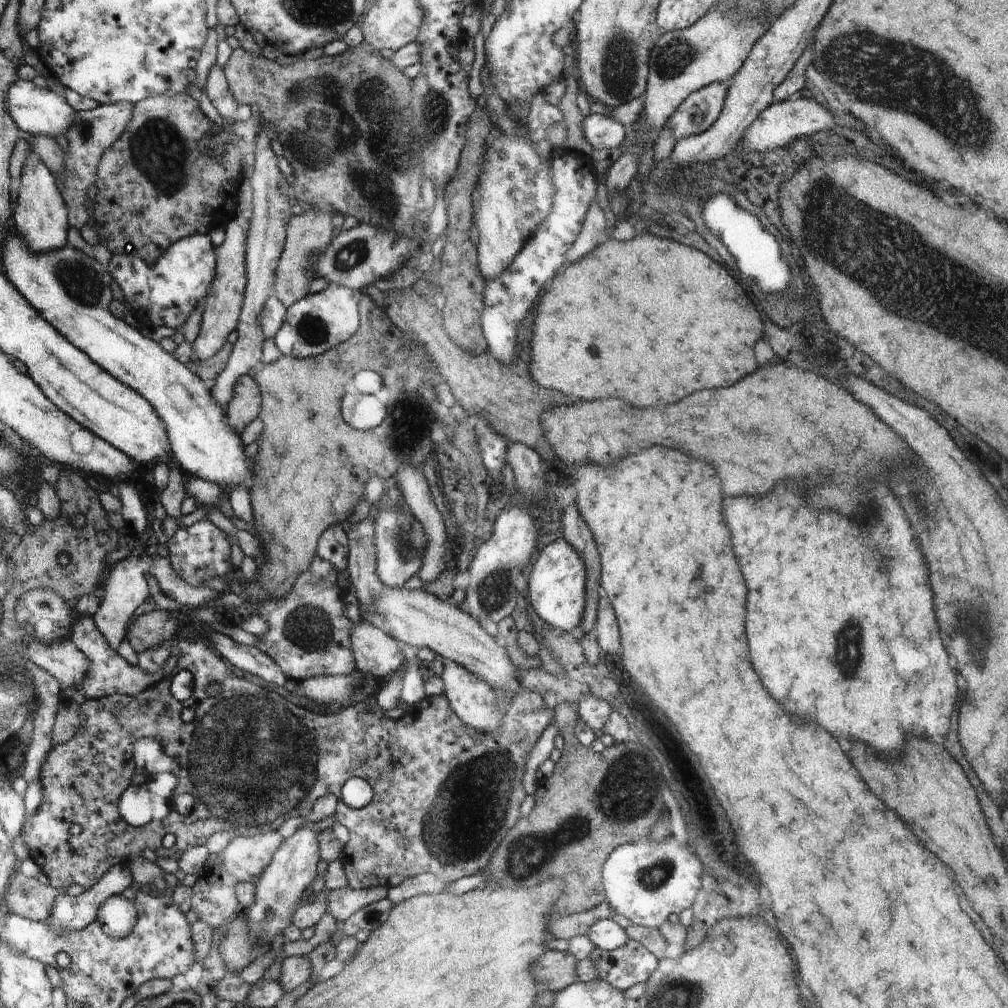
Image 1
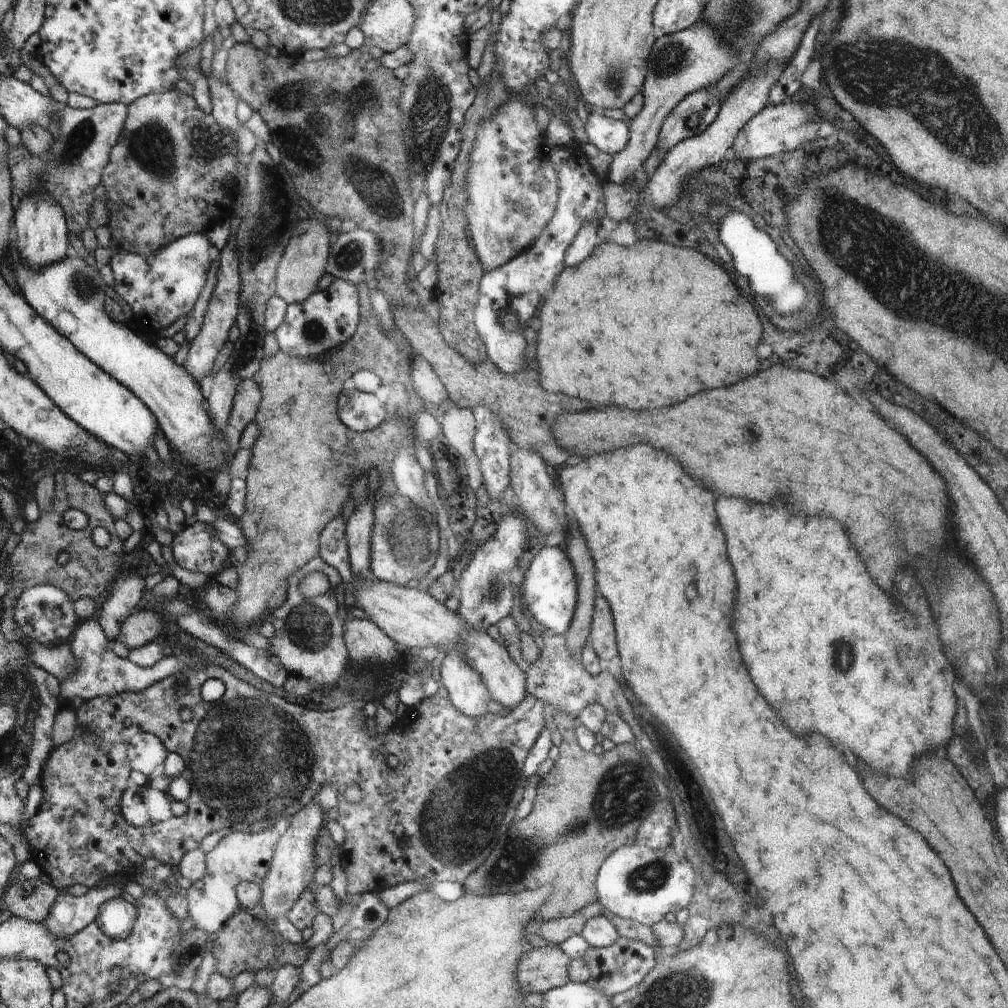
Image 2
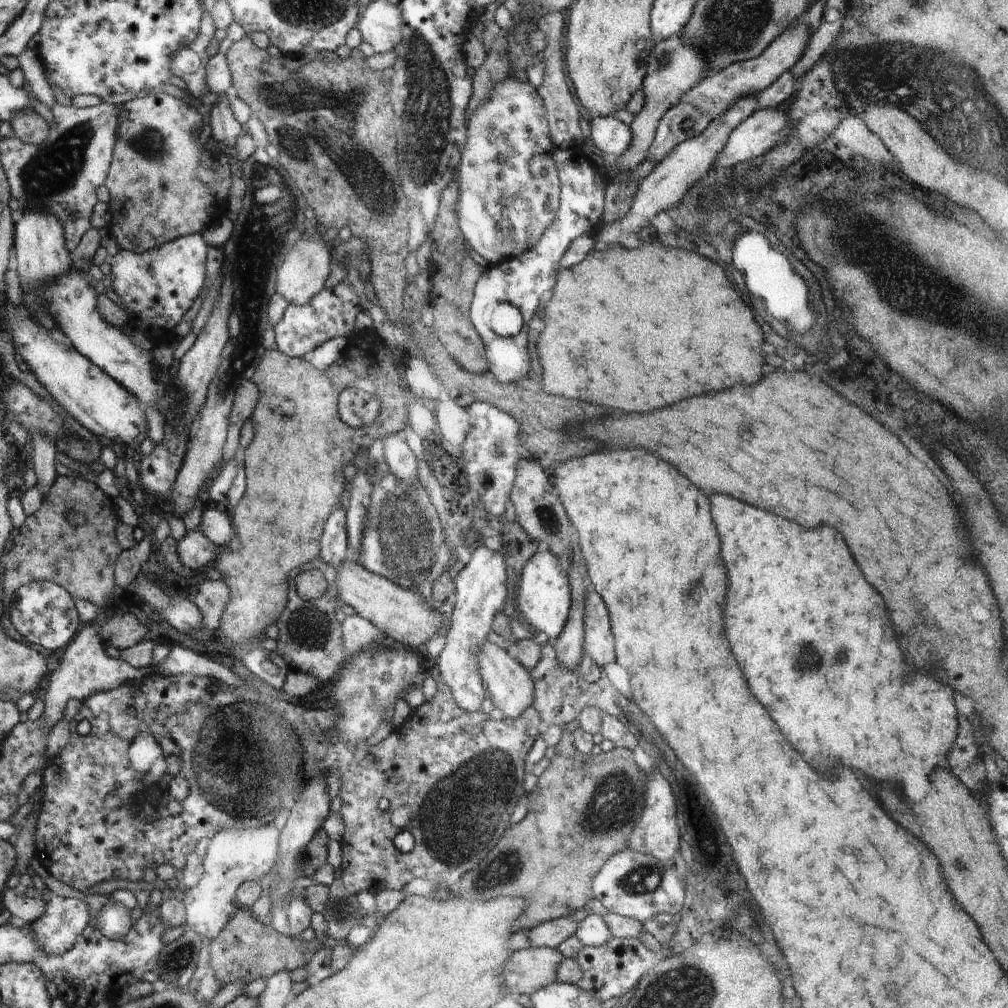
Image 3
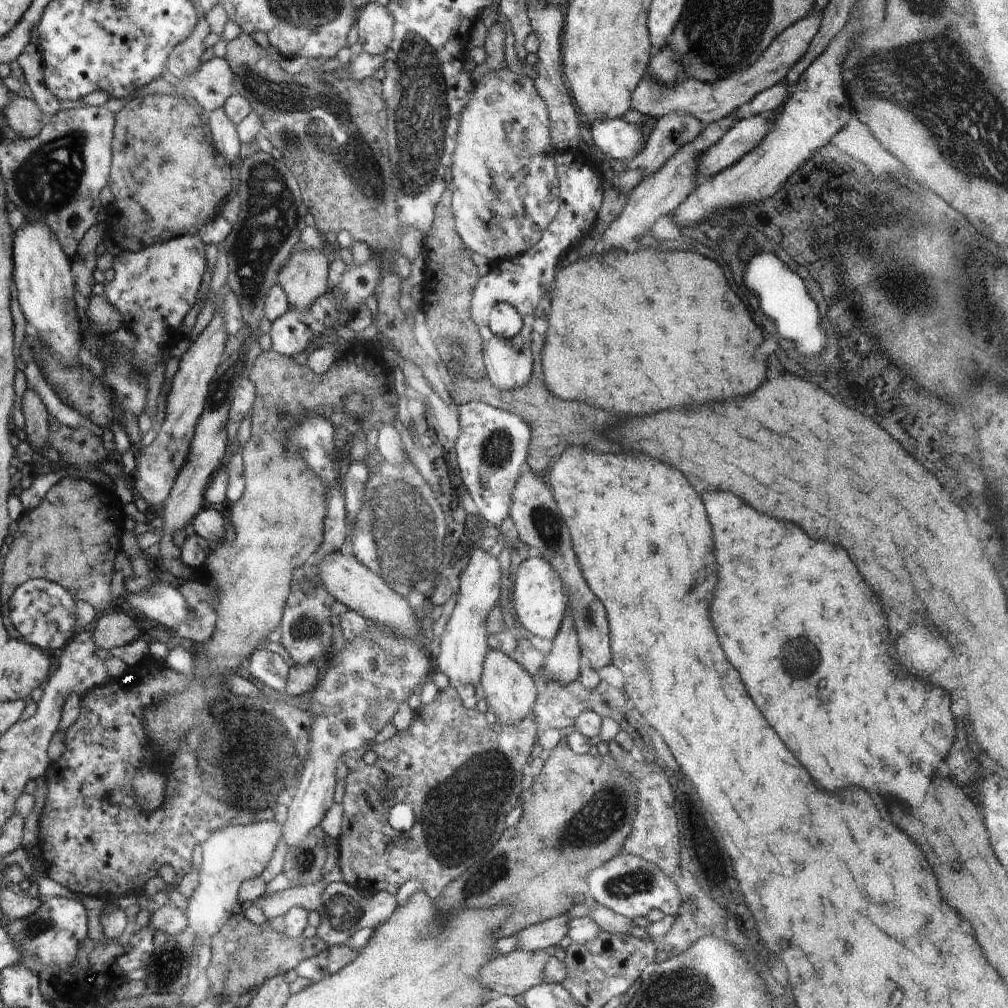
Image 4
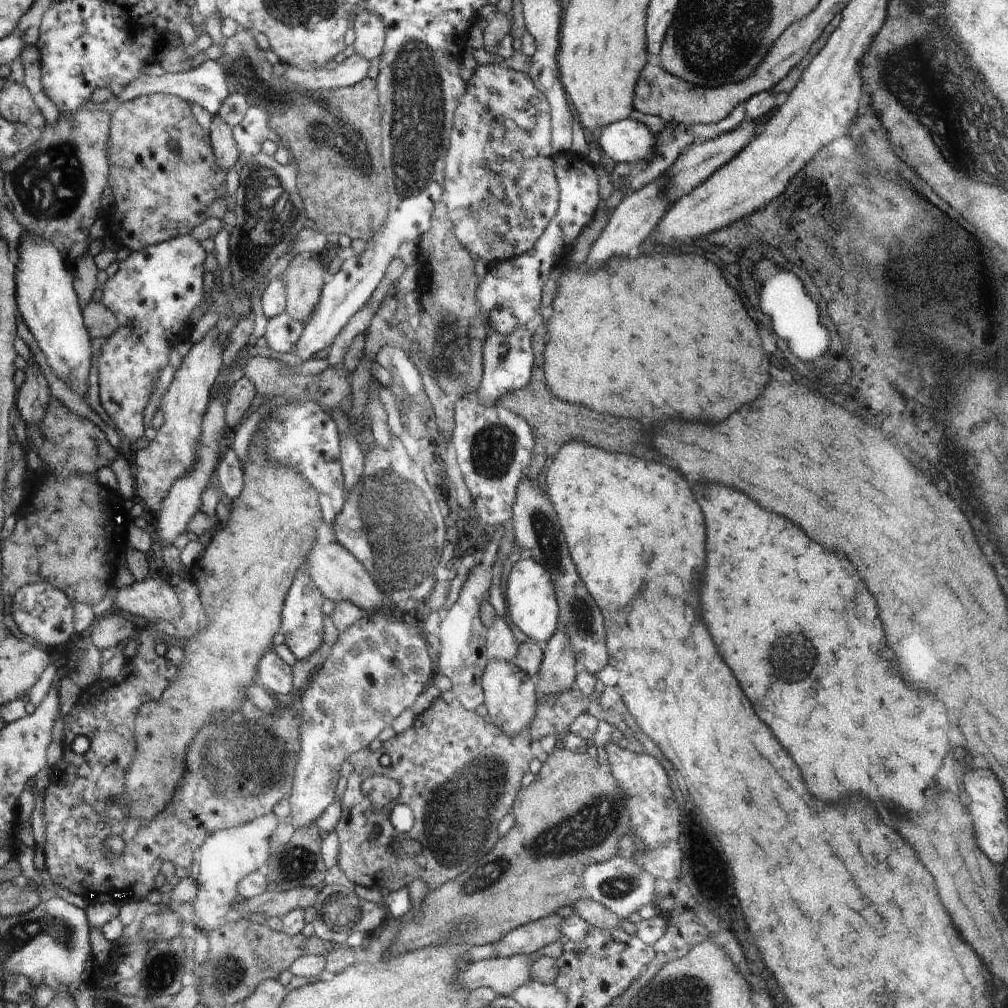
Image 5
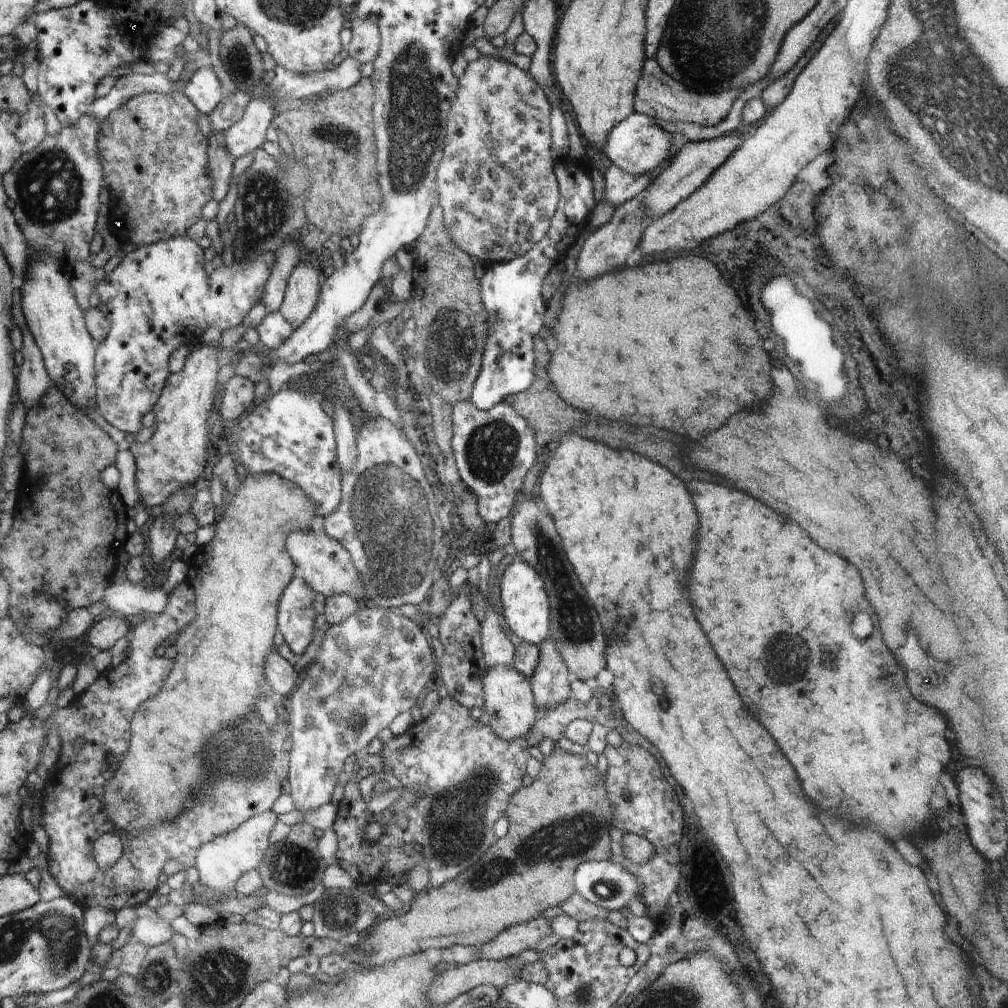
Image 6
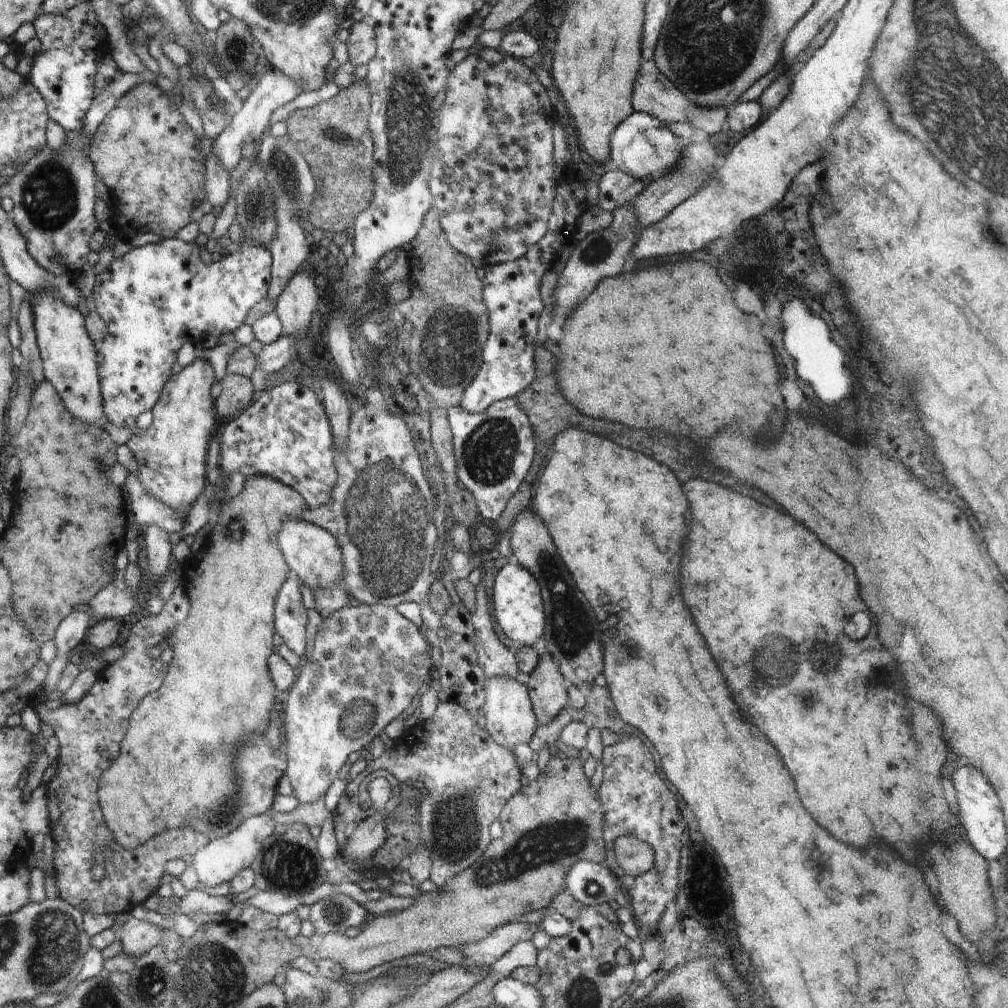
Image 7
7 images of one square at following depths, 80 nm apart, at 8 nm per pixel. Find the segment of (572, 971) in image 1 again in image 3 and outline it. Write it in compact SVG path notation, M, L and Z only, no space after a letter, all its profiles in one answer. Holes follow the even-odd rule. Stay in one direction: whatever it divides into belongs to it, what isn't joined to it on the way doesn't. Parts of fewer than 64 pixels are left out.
M528 947L519 951L516 951L512 958L506 964L504 972L502 972L502 978L506 980L506 986L512 990L510 995L514 998L520 994L529 994L536 992L539 988L551 985L557 980L557 970L559 964L565 958L562 953L556 948L550 947Z

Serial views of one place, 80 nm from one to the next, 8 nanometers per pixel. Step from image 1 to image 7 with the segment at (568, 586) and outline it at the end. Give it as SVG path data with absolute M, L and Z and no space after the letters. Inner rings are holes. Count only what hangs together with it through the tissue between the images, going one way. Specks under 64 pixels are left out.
M511 560L499 571L494 580L494 618L504 634L522 647L532 647L545 633L545 606L541 600L541 588L528 569Z

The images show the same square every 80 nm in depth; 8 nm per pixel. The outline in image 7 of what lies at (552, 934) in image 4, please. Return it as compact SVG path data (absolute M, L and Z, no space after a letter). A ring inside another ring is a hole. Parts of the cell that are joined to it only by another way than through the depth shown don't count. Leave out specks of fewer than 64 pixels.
M524 922L504 924L497 931L490 932L489 936L458 946L463 956L476 966L491 967L498 958L502 958L514 944L532 941L534 933L541 930L540 925Z

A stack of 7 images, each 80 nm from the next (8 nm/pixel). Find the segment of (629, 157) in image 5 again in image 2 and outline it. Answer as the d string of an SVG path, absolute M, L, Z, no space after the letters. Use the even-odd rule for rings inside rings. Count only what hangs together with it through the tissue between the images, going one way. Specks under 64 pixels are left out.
M593 111L587 117L585 129L589 142L606 154L614 155L624 150L629 142L629 125Z

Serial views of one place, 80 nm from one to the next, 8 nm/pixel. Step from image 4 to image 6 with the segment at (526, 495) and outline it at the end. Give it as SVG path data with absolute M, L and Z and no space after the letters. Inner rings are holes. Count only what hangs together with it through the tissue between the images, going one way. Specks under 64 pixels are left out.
M518 495L518 505L512 518L510 550L516 554L518 560L530 564L536 572L541 573L542 580L545 580L546 596L549 596L552 613L550 640L554 640L554 646L558 648L569 674L574 674L578 680L584 681L588 678L596 678L596 674L606 666L604 630L598 622L596 608L590 604L586 590L578 582L572 564L564 554L552 516L536 500Z

